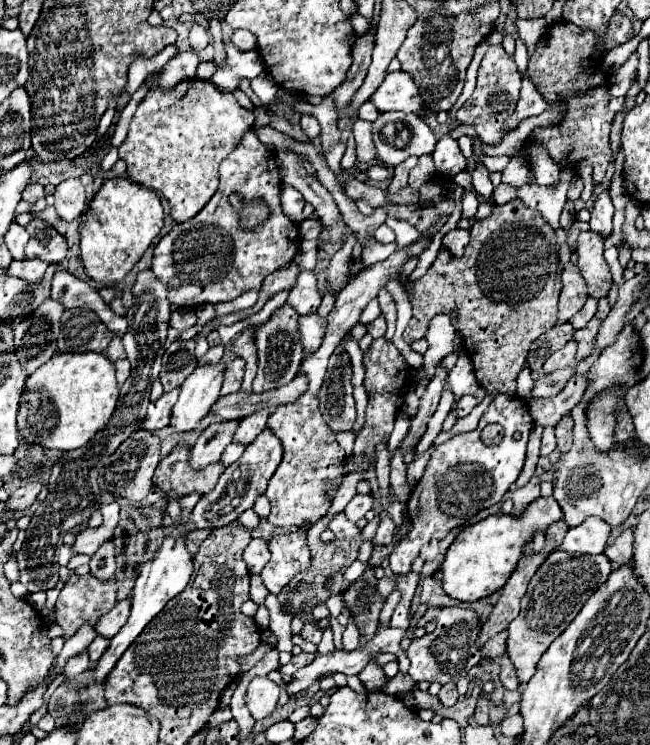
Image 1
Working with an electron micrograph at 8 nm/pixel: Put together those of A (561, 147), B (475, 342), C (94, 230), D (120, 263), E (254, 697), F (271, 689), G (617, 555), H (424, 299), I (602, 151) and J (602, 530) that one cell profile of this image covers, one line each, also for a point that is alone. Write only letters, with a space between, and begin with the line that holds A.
A I
B H
C D
E F
G
J

